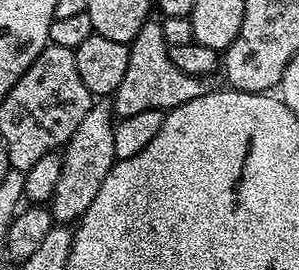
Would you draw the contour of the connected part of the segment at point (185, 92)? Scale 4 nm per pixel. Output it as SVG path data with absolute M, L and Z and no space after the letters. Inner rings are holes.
M149 20L142 24L138 36L129 45L130 65L126 67L126 76L122 84L118 84L110 105L117 119L134 116L137 112L147 110L173 110L176 106L186 104L190 100L198 100L198 96L209 93L210 86L204 78L192 78L174 60L170 60L169 44L162 36L160 22Z

